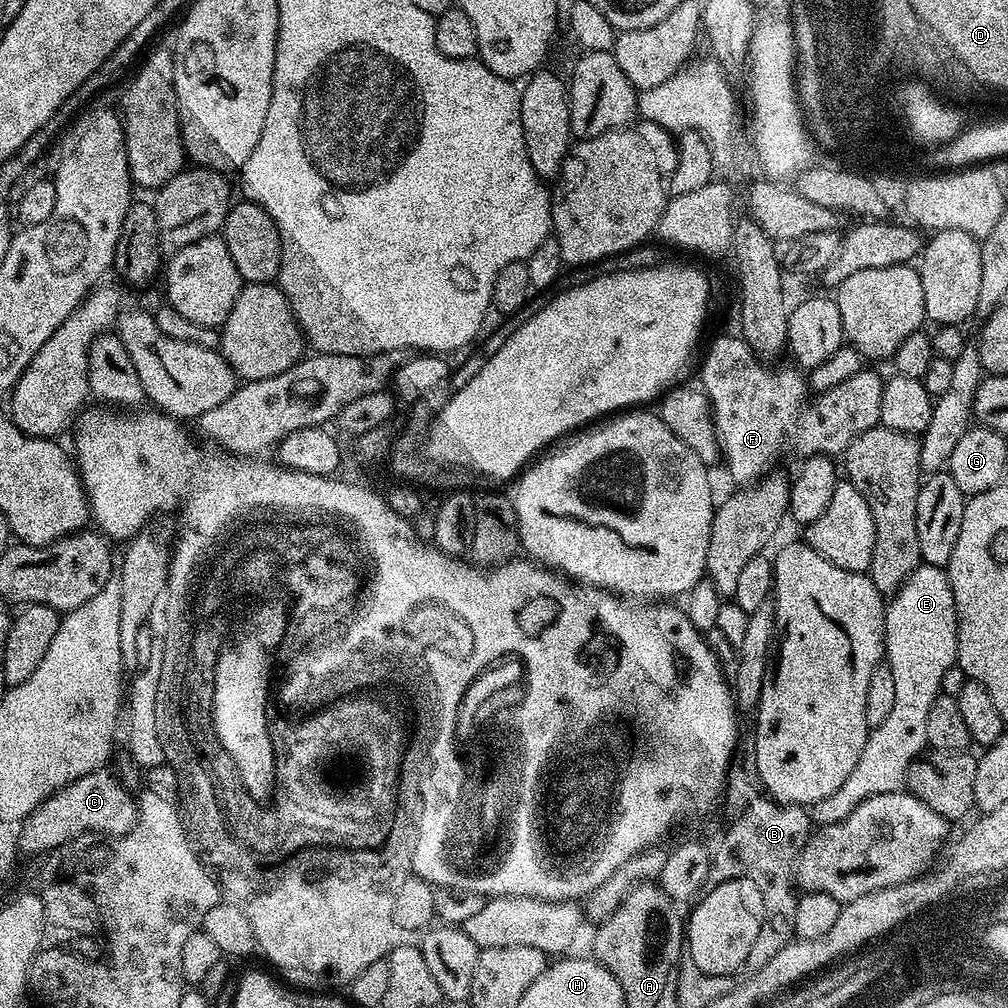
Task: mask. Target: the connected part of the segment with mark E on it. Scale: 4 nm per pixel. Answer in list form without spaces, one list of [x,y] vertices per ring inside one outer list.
[[[922,562],[884,609],[884,654],[890,674],[894,674],[894,706],[886,722],[869,731],[862,758],[858,758],[858,766],[850,770],[850,778],[838,786],[833,796],[811,805],[811,819],[817,825],[842,822],[859,804],[866,802],[866,798],[898,792],[905,787],[916,757],[928,748],[926,725],[930,706],[934,706],[934,698],[942,694],[943,674],[956,664],[957,646],[956,607],[948,573],[944,568]]]

